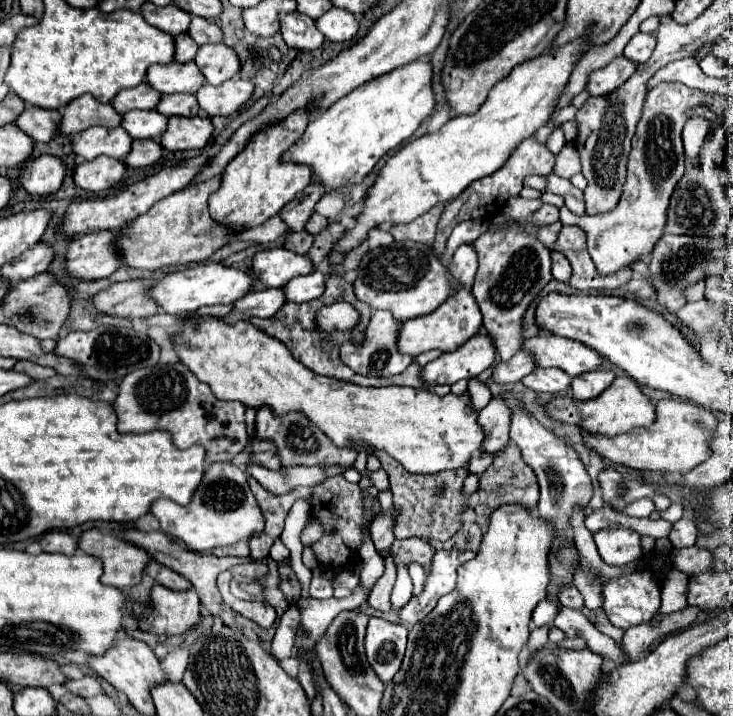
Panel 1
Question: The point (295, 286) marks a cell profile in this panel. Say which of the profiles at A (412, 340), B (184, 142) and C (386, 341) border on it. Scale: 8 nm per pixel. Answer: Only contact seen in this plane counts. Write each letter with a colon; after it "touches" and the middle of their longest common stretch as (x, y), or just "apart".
A: apart
B: apart
C: apart

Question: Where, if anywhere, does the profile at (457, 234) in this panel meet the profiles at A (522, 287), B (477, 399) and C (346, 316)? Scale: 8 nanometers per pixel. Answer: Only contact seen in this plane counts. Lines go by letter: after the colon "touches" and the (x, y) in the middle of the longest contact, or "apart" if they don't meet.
A: touches (479, 236)
B: apart
C: apart

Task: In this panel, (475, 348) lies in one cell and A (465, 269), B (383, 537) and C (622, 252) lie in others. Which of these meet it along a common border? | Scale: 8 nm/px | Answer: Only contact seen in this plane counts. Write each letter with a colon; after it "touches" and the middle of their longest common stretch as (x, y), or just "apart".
A: apart
B: apart
C: apart

